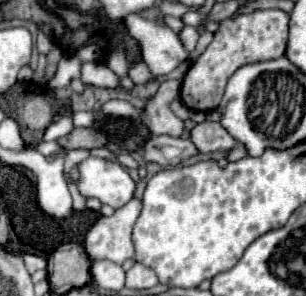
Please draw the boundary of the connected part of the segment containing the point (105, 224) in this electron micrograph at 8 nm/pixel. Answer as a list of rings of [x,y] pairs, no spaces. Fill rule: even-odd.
[[[132,198],[122,208],[118,208],[112,216],[102,216],[86,234],[84,248],[90,256],[90,260],[110,260],[114,264],[124,264],[128,258],[134,258],[134,246],[132,246],[132,226],[142,210],[142,202]]]

